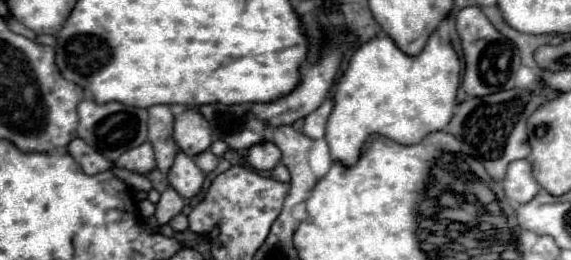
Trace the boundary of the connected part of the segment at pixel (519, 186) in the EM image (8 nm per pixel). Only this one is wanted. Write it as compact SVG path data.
M528 160L512 162L512 166L508 166L508 174L502 186L504 186L506 198L518 206L528 204L540 192L540 186L532 178L532 168Z

